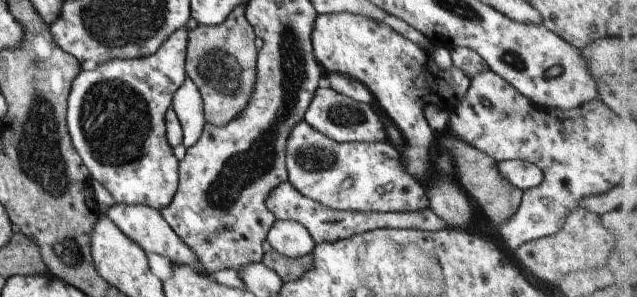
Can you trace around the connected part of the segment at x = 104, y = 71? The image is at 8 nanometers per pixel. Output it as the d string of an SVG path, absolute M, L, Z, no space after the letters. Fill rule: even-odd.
M187 26L178 29L166 39L161 47L153 54L142 58L115 58L106 61L104 64L96 65L96 68L83 70L77 74L71 84L71 91L68 95L68 104L66 109L66 120L68 132L77 153L81 156L86 168L90 171L92 180L97 180L113 197L117 204L145 204L149 207L162 210L167 207L178 188L178 160L173 154L173 148L169 145L166 136L165 116L169 108L172 107L174 93L188 76L185 71L186 49L188 48L188 29Z

